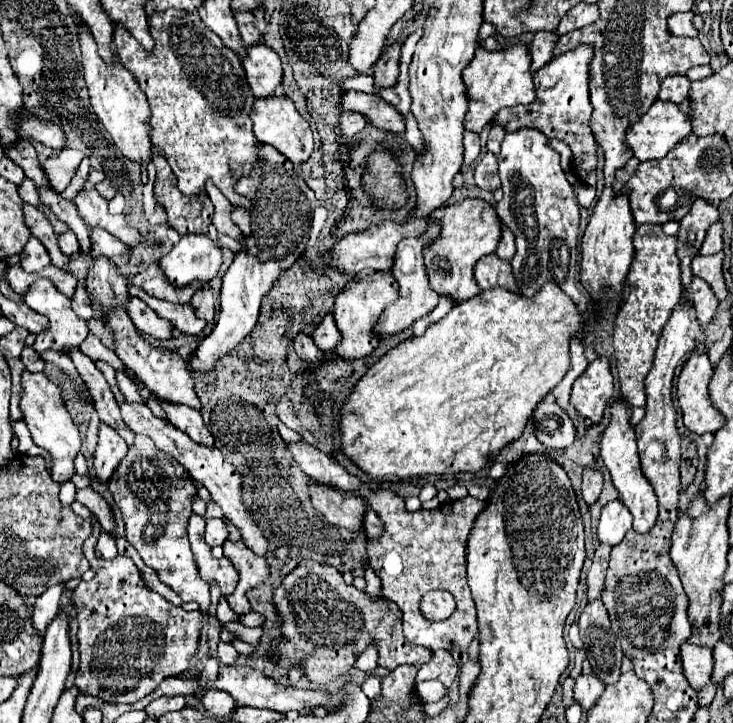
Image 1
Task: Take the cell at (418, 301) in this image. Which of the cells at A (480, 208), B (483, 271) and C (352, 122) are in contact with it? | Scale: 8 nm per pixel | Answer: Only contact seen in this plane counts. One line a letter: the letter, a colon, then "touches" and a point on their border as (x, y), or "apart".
A: touches (423, 257)
B: apart
C: apart

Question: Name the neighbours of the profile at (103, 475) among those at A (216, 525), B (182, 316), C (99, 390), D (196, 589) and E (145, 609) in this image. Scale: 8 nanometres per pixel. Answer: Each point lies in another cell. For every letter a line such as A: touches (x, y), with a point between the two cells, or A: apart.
A: apart
B: apart
C: touches (117, 433)
D: touches (118, 465)
E: apart

